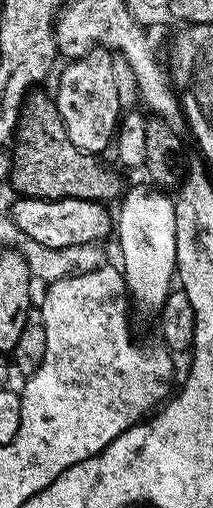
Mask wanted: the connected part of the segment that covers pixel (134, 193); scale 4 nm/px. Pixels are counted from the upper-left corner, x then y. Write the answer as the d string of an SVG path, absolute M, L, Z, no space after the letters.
M135 185L124 192L117 208L117 237L119 233L119 253L123 256L121 268L127 280L127 292L130 300L135 301L143 309L158 311L171 294L173 278L176 276L175 260L177 259L177 219L175 218L174 200L158 187L146 189L143 185Z

